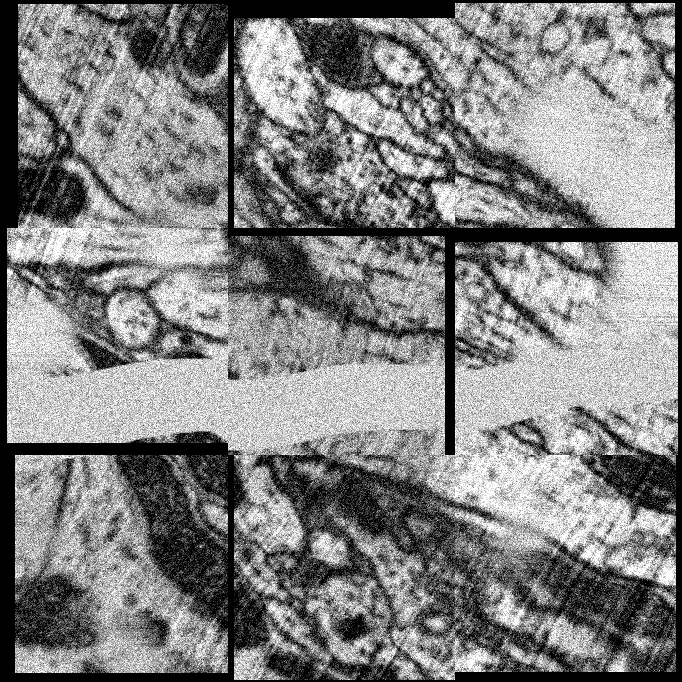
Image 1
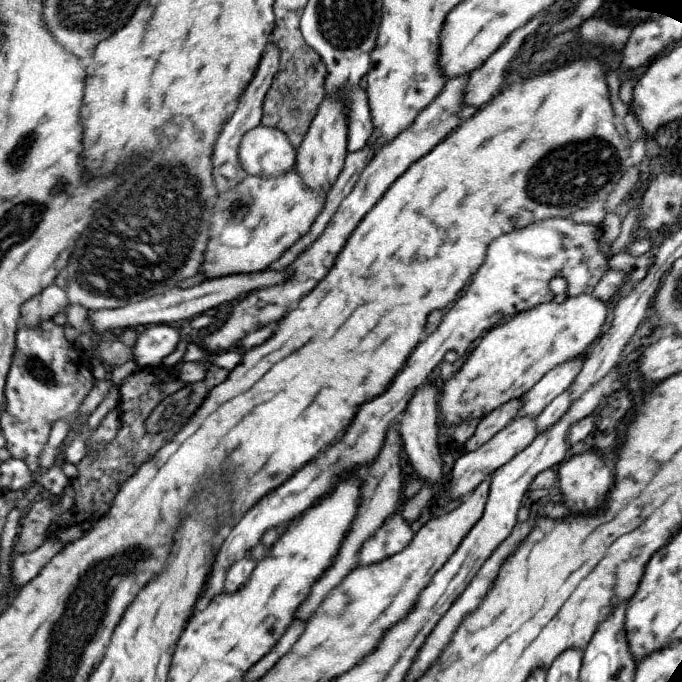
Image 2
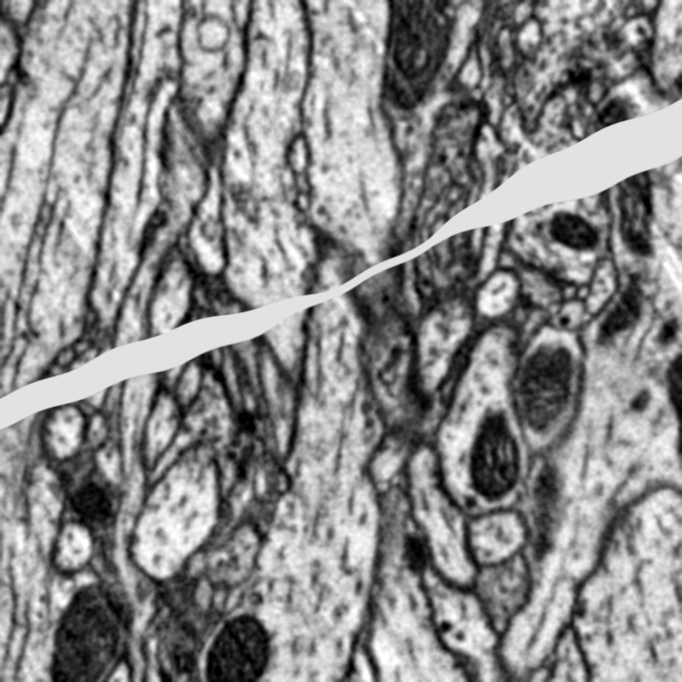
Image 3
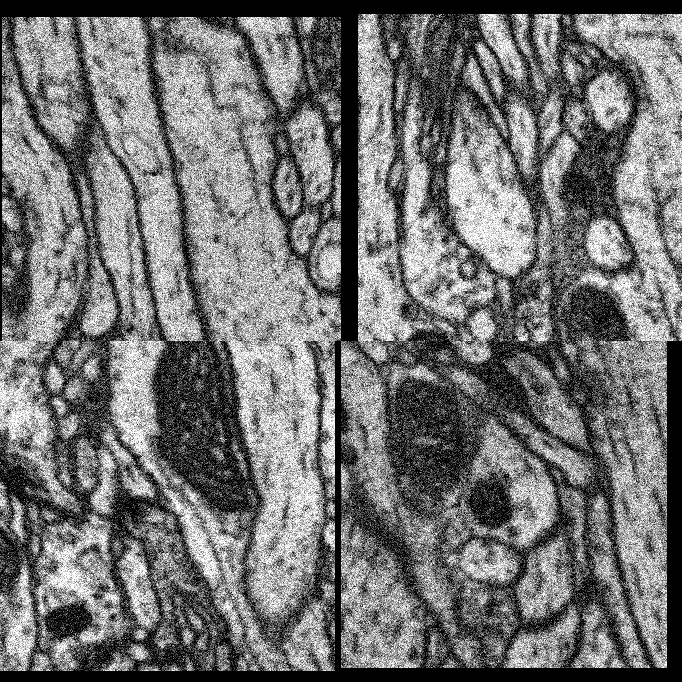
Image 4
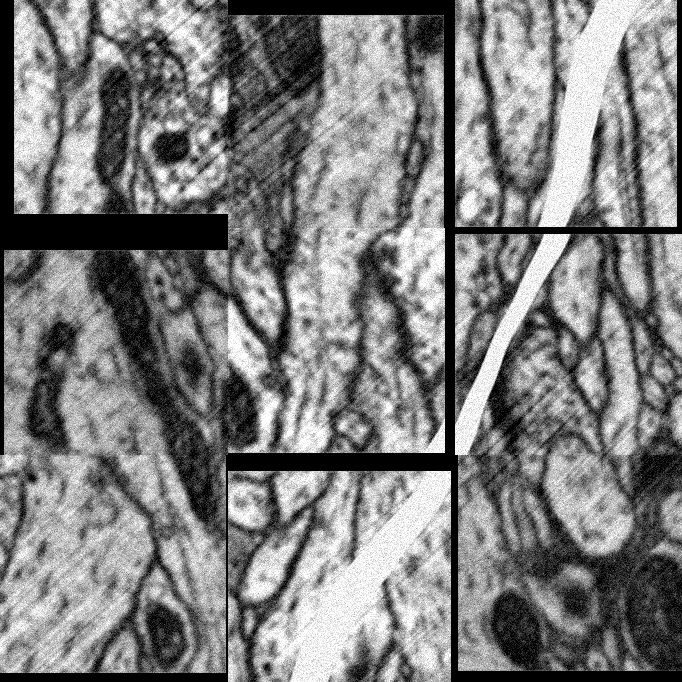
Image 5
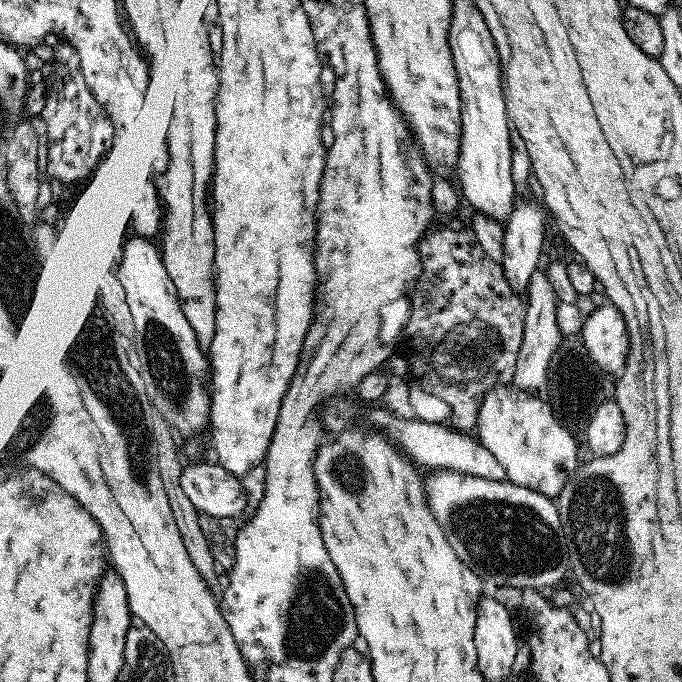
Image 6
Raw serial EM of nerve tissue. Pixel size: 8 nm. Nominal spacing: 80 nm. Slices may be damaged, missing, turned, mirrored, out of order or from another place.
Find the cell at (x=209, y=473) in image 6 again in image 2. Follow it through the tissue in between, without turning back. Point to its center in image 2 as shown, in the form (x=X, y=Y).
(x=265, y=152)

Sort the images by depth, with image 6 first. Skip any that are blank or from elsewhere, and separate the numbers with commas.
6, 1, 5, 3, 4, 2

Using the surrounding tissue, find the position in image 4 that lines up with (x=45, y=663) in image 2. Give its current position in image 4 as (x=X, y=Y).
(x=174, y=348)

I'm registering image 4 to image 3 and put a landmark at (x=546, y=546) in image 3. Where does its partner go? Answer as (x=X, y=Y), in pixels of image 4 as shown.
(x=445, y=572)

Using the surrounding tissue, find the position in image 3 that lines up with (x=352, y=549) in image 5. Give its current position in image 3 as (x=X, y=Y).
(x=371, y=584)

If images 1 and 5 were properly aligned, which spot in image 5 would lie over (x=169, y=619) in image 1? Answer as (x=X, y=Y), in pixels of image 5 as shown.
(x=86, y=333)

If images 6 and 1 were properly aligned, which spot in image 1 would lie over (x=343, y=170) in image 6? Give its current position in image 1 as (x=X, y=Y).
(x=421, y=312)

